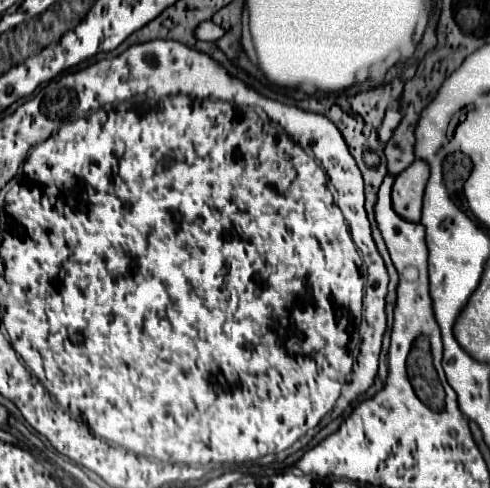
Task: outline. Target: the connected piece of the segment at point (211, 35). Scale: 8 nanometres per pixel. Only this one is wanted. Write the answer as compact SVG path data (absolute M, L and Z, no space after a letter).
M203 21L203 23L197 27L197 31L195 31L195 37L197 37L197 39L203 39L203 41L217 41L217 39L221 39L223 35L225 35L225 29L219 27L219 25L213 23L213 21Z

